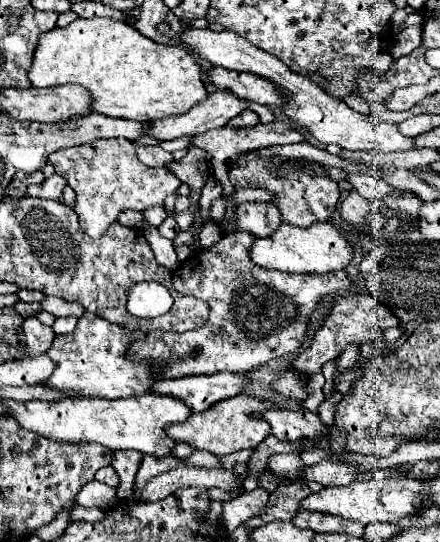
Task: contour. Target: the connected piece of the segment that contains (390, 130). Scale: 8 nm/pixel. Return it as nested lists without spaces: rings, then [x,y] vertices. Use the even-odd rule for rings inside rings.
[[[189,27],[187,31],[181,33],[181,43],[191,49],[191,53],[197,59],[203,59],[211,65],[225,67],[231,71],[245,71],[259,75],[271,83],[275,83],[281,91],[287,91],[285,103],[283,103],[283,113],[305,133],[313,135],[321,143],[335,143],[341,149],[349,151],[403,151],[403,149],[413,149],[413,139],[405,137],[399,133],[397,125],[385,123],[379,117],[357,113],[355,109],[347,107],[343,101],[337,101],[335,97],[329,97],[319,85],[313,81],[305,79],[299,73],[293,73],[287,65],[281,63],[281,59],[257,49],[253,43],[245,41],[243,37],[235,35],[233,31],[211,31],[211,29],[195,29]]]

